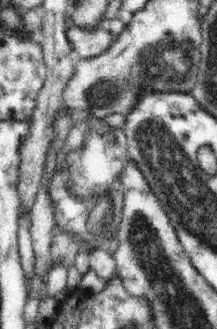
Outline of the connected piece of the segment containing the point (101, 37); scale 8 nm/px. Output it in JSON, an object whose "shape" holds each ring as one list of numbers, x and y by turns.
{"shape":[[69,25,66,30,75,57,81,59,95,58,101,52,111,48,112,42,117,36,111,35,107,28,101,26,84,30,83,28]]}

